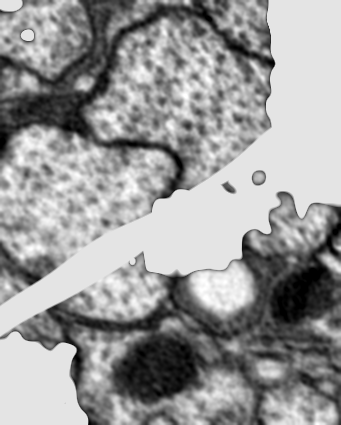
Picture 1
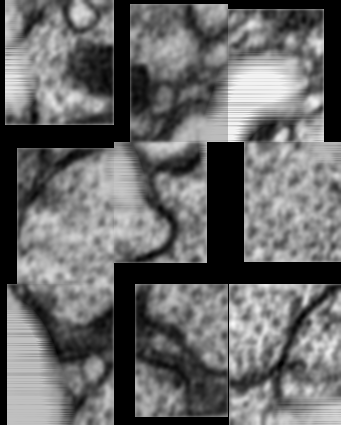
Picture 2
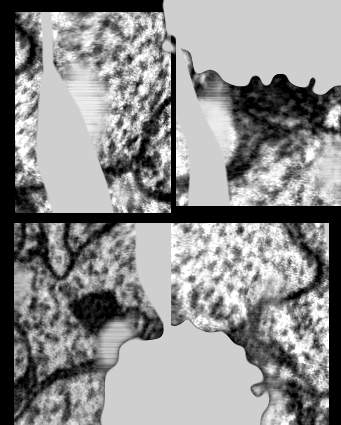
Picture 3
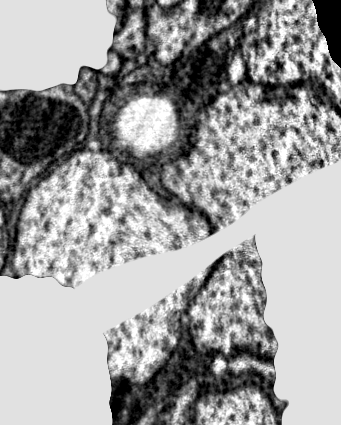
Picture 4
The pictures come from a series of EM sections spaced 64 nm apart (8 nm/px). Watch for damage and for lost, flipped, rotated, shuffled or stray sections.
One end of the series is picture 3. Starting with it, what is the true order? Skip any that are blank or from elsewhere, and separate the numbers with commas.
3, 2, 1, 4

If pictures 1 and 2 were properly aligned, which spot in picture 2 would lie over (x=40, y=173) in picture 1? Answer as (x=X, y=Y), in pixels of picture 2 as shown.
(x=82, y=282)

